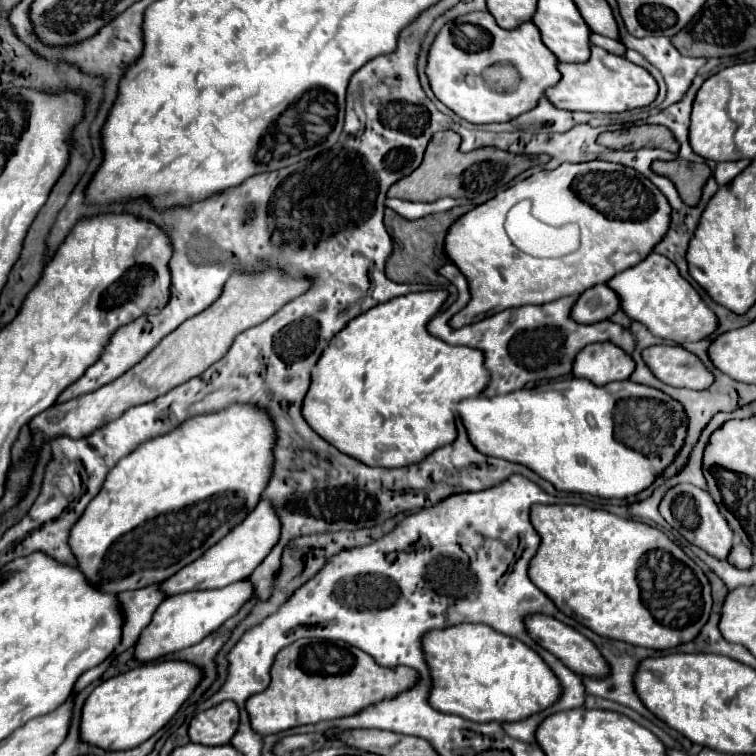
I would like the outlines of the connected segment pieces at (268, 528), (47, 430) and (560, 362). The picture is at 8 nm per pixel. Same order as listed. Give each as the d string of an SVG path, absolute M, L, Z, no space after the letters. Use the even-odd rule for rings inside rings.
M267 500L259 502L257 508L249 512L249 516L237 528L233 528L229 536L225 536L213 548L209 548L209 552L205 552L201 560L195 560L193 564L187 564L185 568L181 568L181 572L177 572L173 580L165 580L165 584L161 584L161 592L165 596L173 596L173 594L183 594L191 590L223 588L233 582L245 580L277 544L279 532L281 532L281 522L277 520L275 508Z
M267 270L255 276L247 272L235 272L225 282L223 294L209 308L185 320L179 328L167 334L141 362L137 362L117 380L93 392L77 396L69 402L53 404L47 408L47 412L37 414L29 422L35 434L35 444L39 446L43 440L49 440L61 434L67 434L71 438L83 438L91 434L97 426L105 424L105 420L115 420L117 416L121 416L127 408L147 404L155 400L157 396L163 396L171 388L183 384L185 380L201 376L211 364L215 364L221 356L225 356L225 352L229 350L237 334L271 318L277 310L281 310L283 304L297 298L309 286L311 286L309 280L289 278L277 270Z
M443 264L439 274L445 276L459 292L457 300L445 310L439 312L433 320L429 320L427 328L433 336L453 344L453 346L469 346L477 348L485 356L485 366L489 370L489 386L483 390L483 396L497 396L521 390L527 382L537 380L551 380L561 378L563 374L571 374L575 354L585 348L587 344L595 342L613 342L615 346L623 348L627 354L633 352L635 340L627 328L621 328L615 322L603 320L597 324L579 324L569 318L569 310L575 304L573 296L565 296L565 300L553 300L553 304L539 304L539 306L525 306L525 308L509 308L505 312L497 312L497 316L485 318L477 324L469 324L459 330L449 328L449 318L457 314L463 304L469 302L469 288L465 276L453 264Z

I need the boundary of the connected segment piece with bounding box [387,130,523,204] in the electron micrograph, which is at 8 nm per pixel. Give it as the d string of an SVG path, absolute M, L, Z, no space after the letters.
M445 130L437 132L431 138L421 166L413 170L409 176L401 178L397 184L393 184L387 196L411 202L435 202L437 198L449 196L449 198L467 198L473 204L481 204L493 198L495 192L507 188L507 182L511 182L521 172L523 172L523 156L499 150L495 146L483 146L463 154L459 152L459 134L455 134L453 130Z

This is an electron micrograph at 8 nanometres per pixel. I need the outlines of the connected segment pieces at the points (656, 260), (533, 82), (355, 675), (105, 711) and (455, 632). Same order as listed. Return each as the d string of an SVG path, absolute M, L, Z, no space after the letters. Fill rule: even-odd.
M651 252L641 264L613 276L609 286L613 292L617 292L621 310L631 320L641 322L653 336L673 340L675 344L685 344L703 340L717 328L715 314L705 306L697 290L685 278L681 278L677 266L669 258L657 252Z
M469 12L451 24L445 24L429 46L427 68L431 90L439 102L471 124L507 122L537 106L545 88L559 82L557 58L541 42L541 34L533 22L525 22L513 30L497 26L489 12ZM493 64L511 64L519 72L519 84L509 92L495 92L483 80L483 72Z
M301 638L285 646L271 666L271 682L267 690L253 694L245 702L251 728L261 734L275 734L301 724L351 716L383 698L393 698L417 682L417 672L407 666L385 668L369 654L345 642L329 642L319 638Z
M167 660L141 664L101 682L81 708L79 738L103 750L131 750L163 728L201 680L201 670L189 662Z
M455 624L449 628L433 630L431 634L425 634L421 640L425 662L431 670L431 690L429 690L429 704L445 714L457 714L473 722L517 722L523 720L535 712L545 710L551 706L559 694L561 686L555 674L549 670L549 666L543 662L543 658L531 650L527 644L523 644L517 638L505 636L487 624Z

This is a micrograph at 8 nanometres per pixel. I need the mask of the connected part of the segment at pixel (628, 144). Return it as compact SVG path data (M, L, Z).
M633 126L627 132L603 132L599 136L599 144L607 148L665 148L669 152L679 152L679 144L675 136L665 126Z

